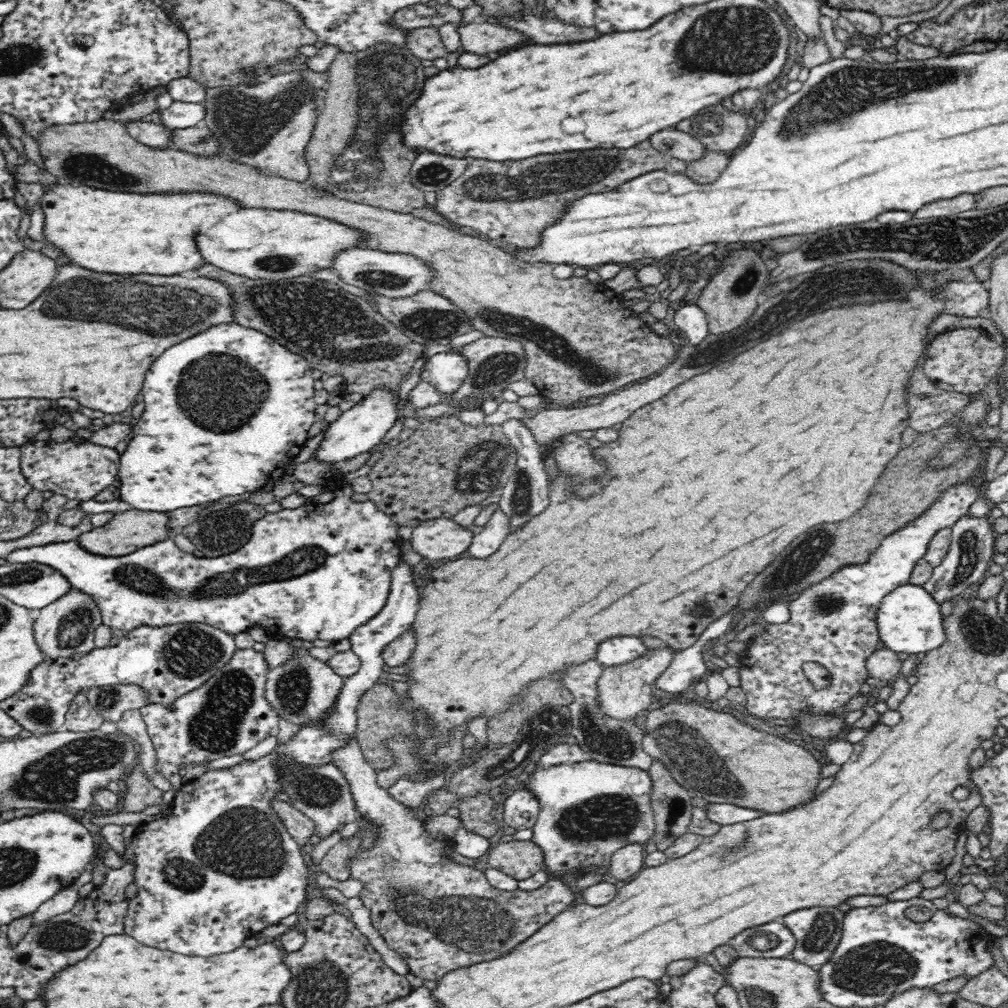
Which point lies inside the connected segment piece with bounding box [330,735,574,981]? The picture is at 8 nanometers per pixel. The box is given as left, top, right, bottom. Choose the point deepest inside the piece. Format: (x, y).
(438, 914)

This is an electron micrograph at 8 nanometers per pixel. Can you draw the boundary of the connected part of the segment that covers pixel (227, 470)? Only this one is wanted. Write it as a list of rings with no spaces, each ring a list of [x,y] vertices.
[[[236,321],[214,324],[206,330],[178,342],[176,346],[168,348],[168,352],[164,352],[160,358],[156,358],[156,362],[152,364],[150,370],[146,374],[144,388],[142,388],[144,410],[137,420],[133,420],[127,448],[119,456],[117,478],[120,480],[120,486],[118,488],[119,497],[116,500],[128,503],[134,509],[169,514],[177,509],[204,505],[212,500],[217,501],[224,496],[236,496],[236,494],[258,490],[266,486],[268,482],[276,481],[287,474],[286,470],[290,466],[290,461],[294,456],[300,454],[300,447],[307,442],[306,434],[314,424],[314,410],[317,407],[314,403],[313,369],[304,358],[288,352],[284,346],[280,346],[279,342],[259,330],[249,329]]]

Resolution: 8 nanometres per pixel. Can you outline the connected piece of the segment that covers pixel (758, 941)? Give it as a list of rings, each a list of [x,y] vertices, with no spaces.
[[[779,920],[753,926],[738,932],[728,942],[737,952],[738,957],[758,958],[760,951],[767,951],[774,947],[782,952],[782,958],[789,957],[794,948],[792,931]]]

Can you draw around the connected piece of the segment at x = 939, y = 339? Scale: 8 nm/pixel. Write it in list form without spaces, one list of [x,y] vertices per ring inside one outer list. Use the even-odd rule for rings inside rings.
[[[958,328],[934,336],[928,342],[924,373],[936,387],[974,396],[995,378],[1004,361],[1002,345],[974,328]]]

